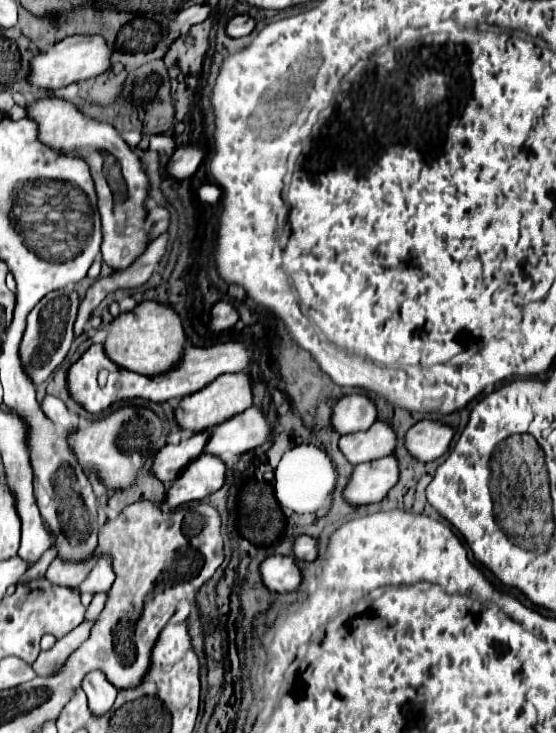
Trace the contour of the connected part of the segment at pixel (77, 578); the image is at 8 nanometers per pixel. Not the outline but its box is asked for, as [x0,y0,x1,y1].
[44,553,98,587]

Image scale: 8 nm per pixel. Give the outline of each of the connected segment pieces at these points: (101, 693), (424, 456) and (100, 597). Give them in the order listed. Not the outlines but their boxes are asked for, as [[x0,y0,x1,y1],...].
[[82,669,116,715],[404,421,454,463],[84,593,106,623]]

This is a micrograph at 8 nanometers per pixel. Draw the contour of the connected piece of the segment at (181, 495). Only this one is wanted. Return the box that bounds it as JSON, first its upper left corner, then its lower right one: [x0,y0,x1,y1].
[164,455,226,507]

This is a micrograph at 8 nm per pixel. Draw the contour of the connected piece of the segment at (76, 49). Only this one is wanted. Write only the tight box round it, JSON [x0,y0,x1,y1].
[26,35,110,91]

